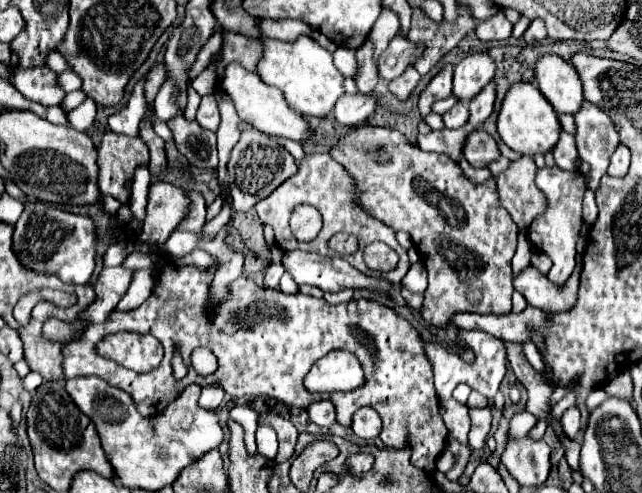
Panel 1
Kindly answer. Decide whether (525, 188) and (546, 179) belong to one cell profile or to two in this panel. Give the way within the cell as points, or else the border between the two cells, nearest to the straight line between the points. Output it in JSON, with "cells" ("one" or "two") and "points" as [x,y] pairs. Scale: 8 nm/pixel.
{"cells":"two","points":[[528,234],[532,220],[546,209],[545,196],[535,185],[538,169]]}

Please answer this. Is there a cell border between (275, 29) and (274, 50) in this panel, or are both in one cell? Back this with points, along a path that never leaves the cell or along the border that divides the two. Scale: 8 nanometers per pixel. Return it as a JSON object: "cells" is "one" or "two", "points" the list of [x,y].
{"cells":"two","points":[[267,37],[286,42],[295,42],[302,36],[309,37],[309,39],[313,39],[321,47],[324,47],[333,54]]}

